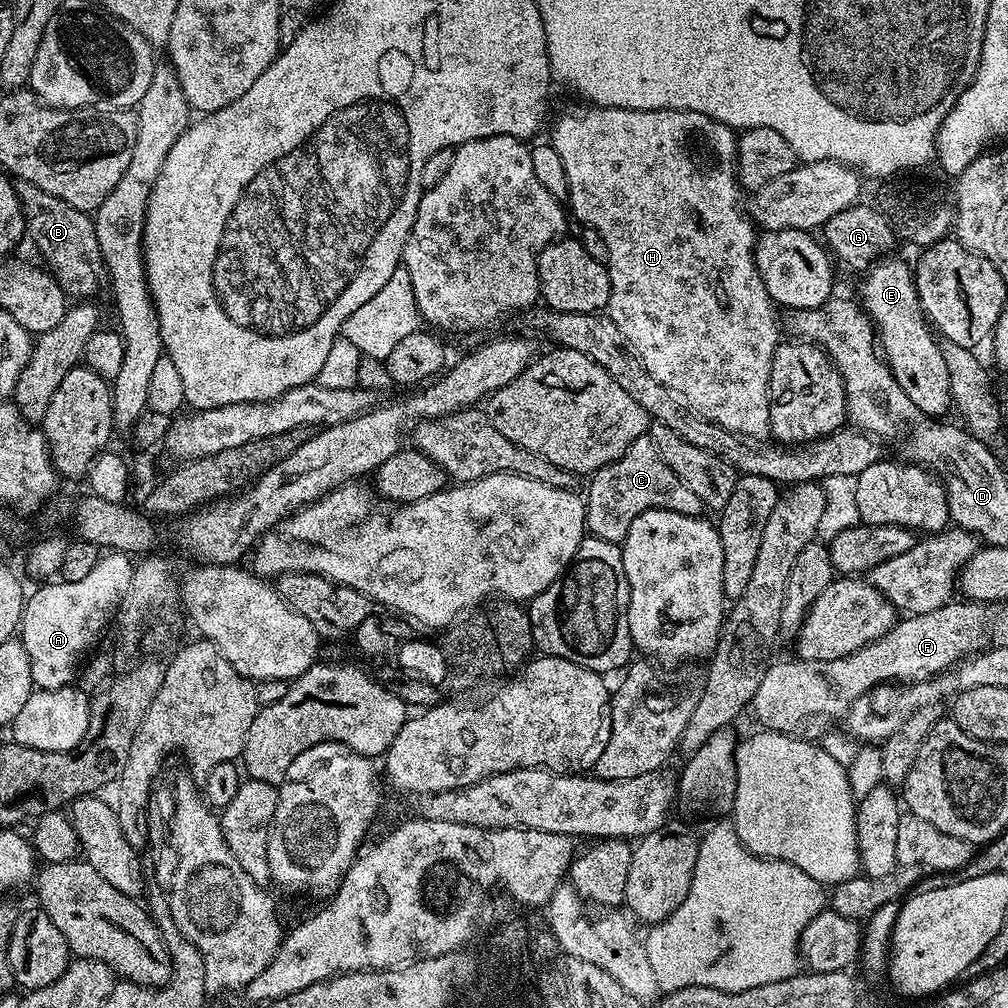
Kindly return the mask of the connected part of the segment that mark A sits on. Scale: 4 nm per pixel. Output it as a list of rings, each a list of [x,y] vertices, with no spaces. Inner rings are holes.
[[[105,551],[87,578],[79,582],[41,583],[37,587],[40,589],[25,599],[18,639],[26,646],[26,654],[30,654],[30,674],[37,689],[67,688],[75,676],[77,679],[80,659],[99,642],[104,627],[111,625],[120,611],[134,567],[133,561],[128,560],[127,552]]]

